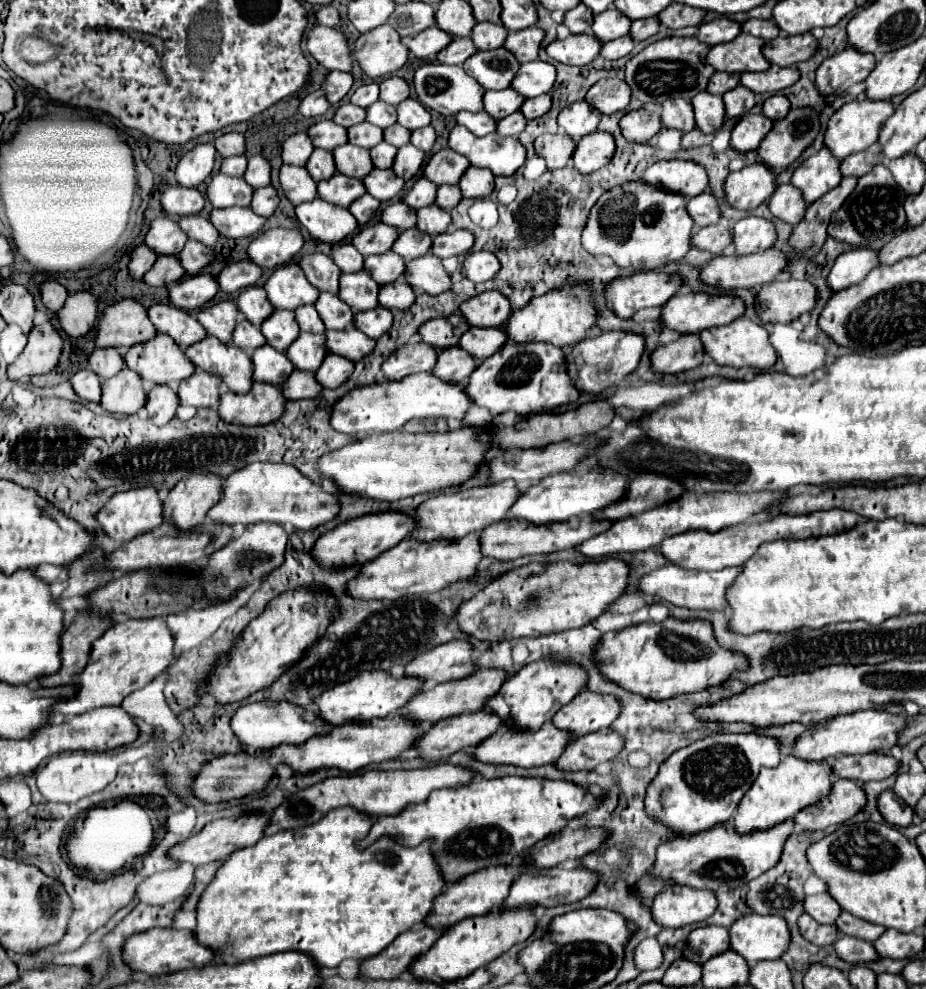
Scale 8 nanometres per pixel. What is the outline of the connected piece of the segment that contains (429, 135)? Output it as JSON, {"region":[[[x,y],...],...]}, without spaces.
{"region":[[[424,126],[424,128],[412,132],[410,142],[412,142],[416,148],[420,148],[420,150],[430,152],[430,148],[432,148],[434,142],[436,142],[436,132],[434,132],[432,126]]]}

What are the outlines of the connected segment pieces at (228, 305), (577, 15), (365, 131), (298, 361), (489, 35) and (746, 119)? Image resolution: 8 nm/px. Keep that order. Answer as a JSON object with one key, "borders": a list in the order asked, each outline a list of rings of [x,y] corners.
{"borders":[[[[218,302],[214,306],[208,306],[196,314],[198,322],[206,328],[208,334],[216,336],[222,342],[232,340],[232,332],[238,324],[238,308],[234,302]]],[[[578,4],[576,8],[566,12],[564,24],[570,28],[572,34],[586,34],[590,32],[594,20],[594,12],[588,12],[588,8],[584,8],[584,4]]],[[[362,122],[362,124],[348,128],[348,138],[350,138],[350,144],[370,150],[384,140],[384,134],[382,134],[382,128],[376,128],[370,122]]],[[[300,334],[294,342],[292,348],[288,348],[286,356],[292,360],[292,364],[298,370],[310,370],[316,372],[320,364],[324,362],[324,356],[328,354],[324,334]]],[[[478,22],[472,30],[472,40],[478,50],[494,50],[500,48],[506,40],[508,32],[502,28],[502,24],[488,24],[488,22]]],[[[744,114],[732,130],[730,146],[740,154],[756,150],[756,144],[764,140],[764,136],[772,130],[772,124],[774,122],[764,114]]]]}

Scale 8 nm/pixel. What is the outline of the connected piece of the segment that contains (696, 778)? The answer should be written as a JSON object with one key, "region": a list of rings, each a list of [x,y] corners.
{"region":[[[714,734],[706,736],[702,740],[696,740],[694,744],[680,748],[674,752],[662,766],[658,776],[648,786],[646,794],[646,812],[654,816],[656,820],[668,824],[678,834],[698,834],[708,830],[714,824],[722,824],[730,820],[742,800],[742,796],[748,792],[752,782],[756,780],[760,766],[778,766],[780,764],[780,746],[772,736],[760,736],[760,734]]]}

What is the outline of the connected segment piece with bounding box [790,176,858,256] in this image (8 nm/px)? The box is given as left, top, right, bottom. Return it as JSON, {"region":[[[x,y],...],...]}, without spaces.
{"region":[[[858,176],[842,178],[840,186],[836,186],[834,190],[830,190],[820,200],[816,200],[814,204],[808,206],[804,220],[794,228],[794,232],[790,236],[790,244],[798,252],[802,252],[806,256],[814,256],[822,248],[822,244],[828,236],[826,234],[828,220],[830,220],[832,212],[836,212],[836,208],[840,208],[840,204],[844,204],[844,200],[856,188],[856,178]]]}

